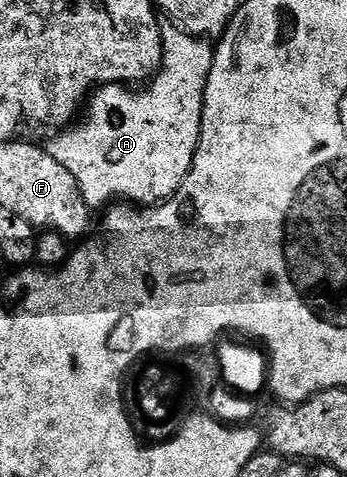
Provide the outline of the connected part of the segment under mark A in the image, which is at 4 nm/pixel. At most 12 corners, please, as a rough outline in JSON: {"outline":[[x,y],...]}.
{"outline":[[162,27],[141,88],[99,86],[48,143],[84,200],[166,202],[202,135],[214,46]]}

